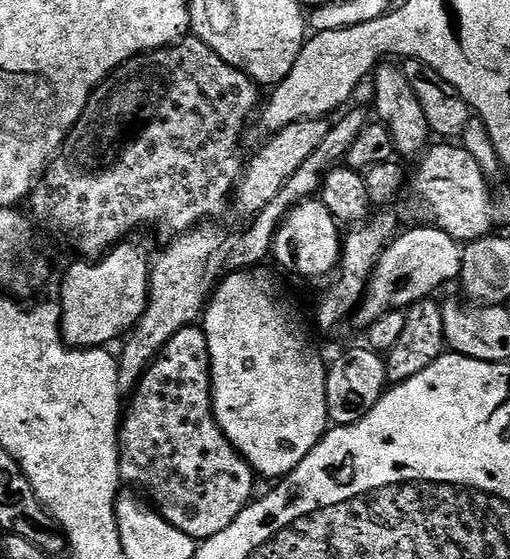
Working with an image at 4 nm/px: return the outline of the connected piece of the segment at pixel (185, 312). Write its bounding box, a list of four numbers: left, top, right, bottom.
[117,223,227,391]

